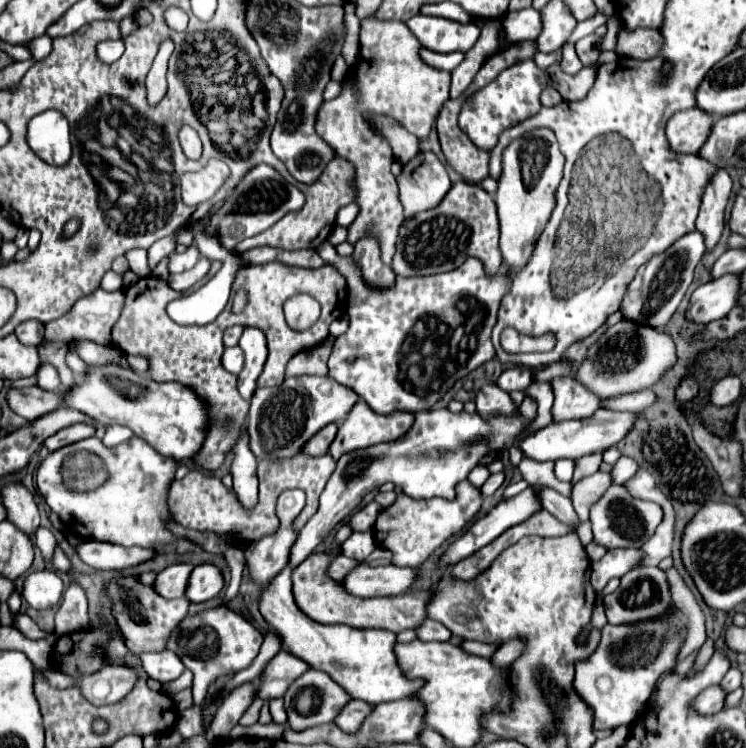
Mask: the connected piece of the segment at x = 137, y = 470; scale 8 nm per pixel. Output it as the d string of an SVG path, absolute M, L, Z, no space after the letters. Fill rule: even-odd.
M134 436L114 448L106 448L100 444L98 438L86 438L82 442L76 442L68 446L70 454L84 450L102 460L102 466L106 470L104 484L92 488L92 490L78 490L76 486L66 484L64 476L64 462L62 450L56 450L48 454L36 474L38 490L44 496L46 504L52 512L56 512L66 528L66 532L82 538L82 540L102 540L112 542L118 546L142 546L142 548L158 548L160 544L176 540L164 526L164 518L158 512L164 512L164 500L168 496L170 484L174 480L174 472L178 464L174 460L168 460L154 452L150 444L146 444L142 438Z

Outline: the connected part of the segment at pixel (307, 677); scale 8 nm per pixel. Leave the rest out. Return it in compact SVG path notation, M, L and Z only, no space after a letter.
M308 670L298 680L294 680L294 684L290 684L290 688L284 694L284 708L288 712L288 726L292 730L304 730L304 728L332 722L336 718L336 714L340 712L342 704L346 704L346 700L350 702L350 696L342 690L340 684L334 684L334 680L330 680L330 676L326 676L326 672Z

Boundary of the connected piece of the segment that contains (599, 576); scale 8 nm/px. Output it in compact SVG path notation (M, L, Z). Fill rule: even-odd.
M634 548L608 550L600 562L592 564L592 586L594 586L594 590L602 592L602 588L608 584L610 578L624 576L628 570L638 566L640 558L642 558L642 552L638 552Z

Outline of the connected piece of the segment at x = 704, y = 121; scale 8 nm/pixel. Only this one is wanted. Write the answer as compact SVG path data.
M698 108L676 112L666 124L666 138L674 152L694 154L706 142L714 118Z

